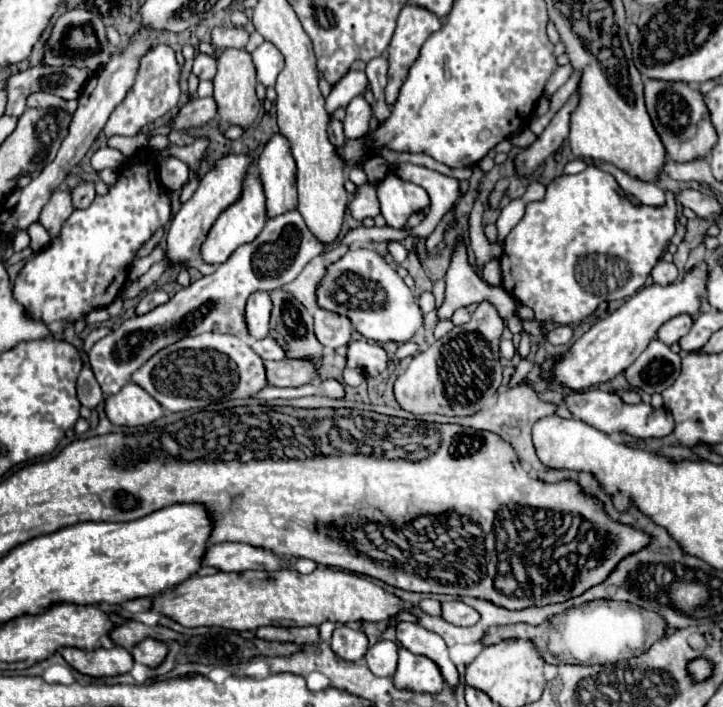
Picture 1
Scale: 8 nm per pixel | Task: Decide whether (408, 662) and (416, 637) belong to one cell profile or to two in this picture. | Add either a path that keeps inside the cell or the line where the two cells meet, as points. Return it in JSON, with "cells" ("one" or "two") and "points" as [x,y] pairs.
{"cells":"two","points":[[400,647],[407,648],[413,654],[428,656],[431,660],[436,661],[448,685]]}

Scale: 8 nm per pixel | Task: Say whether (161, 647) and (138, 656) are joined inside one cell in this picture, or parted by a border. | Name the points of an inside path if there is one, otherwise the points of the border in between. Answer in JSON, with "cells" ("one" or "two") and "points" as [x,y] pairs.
{"cells":"one","points":[[149,657],[138,657]]}

